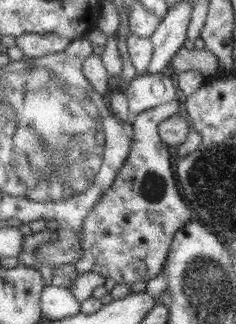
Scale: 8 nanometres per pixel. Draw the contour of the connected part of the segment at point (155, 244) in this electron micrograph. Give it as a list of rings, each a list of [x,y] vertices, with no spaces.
[[[179,97],[132,116],[127,127],[132,140],[129,154],[111,187],[82,220],[78,232],[82,251],[78,259],[57,266],[40,263],[34,253],[38,246],[58,238],[57,232],[45,228],[23,237],[22,251],[17,258],[19,264],[38,270],[45,285],[61,288],[69,288],[74,278],[84,272],[94,272],[111,278],[116,284],[129,285],[147,281],[162,272],[174,232],[195,217],[192,207],[180,193],[167,145],[158,135],[159,123],[179,110]]]

